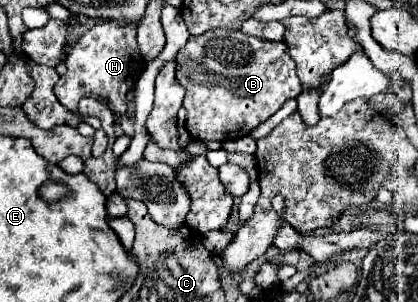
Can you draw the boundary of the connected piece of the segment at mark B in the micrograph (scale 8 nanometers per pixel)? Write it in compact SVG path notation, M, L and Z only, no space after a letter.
M209 30L201 36L191 36L183 50L177 54L177 82L185 88L183 106L187 110L187 130L197 140L219 140L225 142L235 136L247 136L257 124L275 114L287 98L297 98L301 94L301 82L295 74L295 64L287 54L283 42L259 40L241 34L241 30Z

